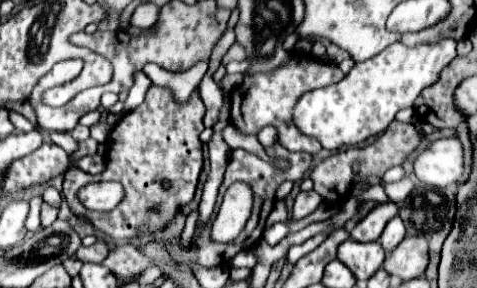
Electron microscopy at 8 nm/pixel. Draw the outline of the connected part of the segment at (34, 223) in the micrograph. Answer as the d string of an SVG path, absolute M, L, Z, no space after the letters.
M41 195L31 197L31 211L29 211L29 217L25 221L29 231L37 231L41 227L41 203L43 203Z

